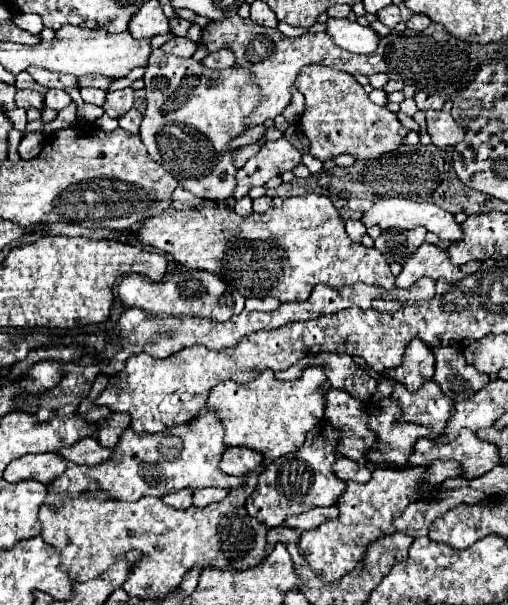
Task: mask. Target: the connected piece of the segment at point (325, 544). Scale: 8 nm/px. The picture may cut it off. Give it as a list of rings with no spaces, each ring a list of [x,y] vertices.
[[[435,460],[431,466],[407,466],[403,470],[375,468],[375,476],[369,482],[347,482],[345,494],[341,494],[341,500],[337,500],[339,516],[335,520],[323,522],[319,528],[301,534],[301,554],[305,556],[313,572],[317,572],[325,582],[337,582],[341,576],[355,568],[369,542],[395,532],[393,518],[399,516],[407,508],[407,504],[417,498],[419,482],[437,486],[447,478],[457,476],[461,476],[461,466],[451,460]]]

